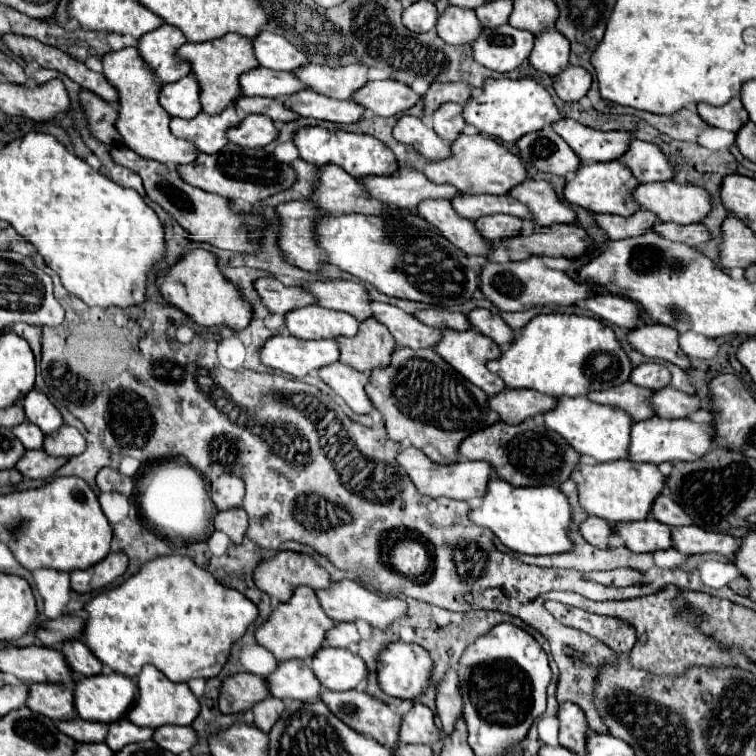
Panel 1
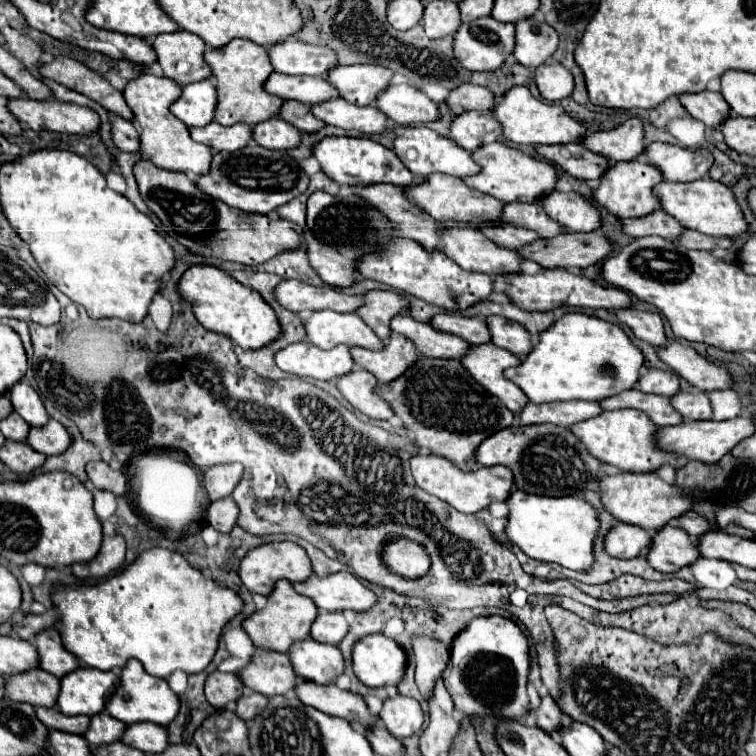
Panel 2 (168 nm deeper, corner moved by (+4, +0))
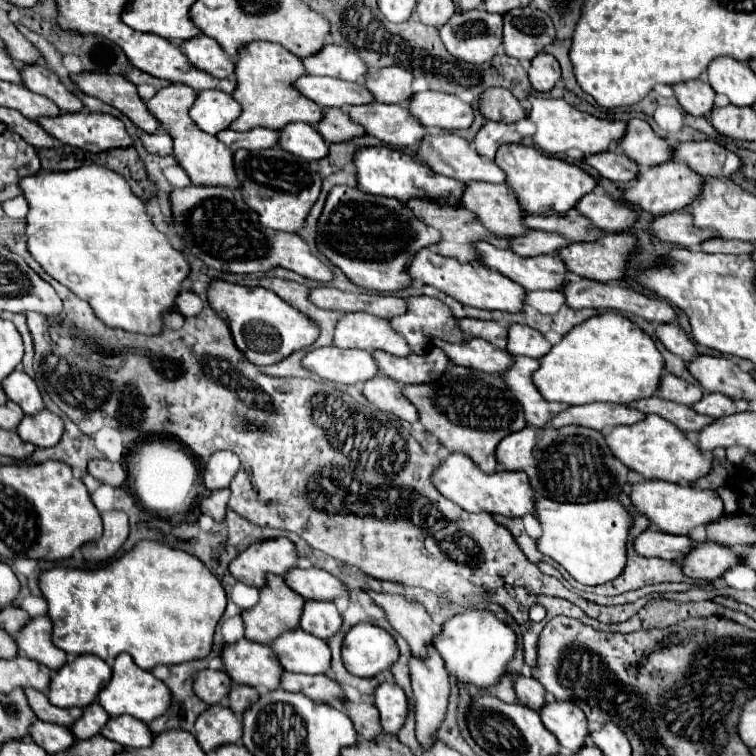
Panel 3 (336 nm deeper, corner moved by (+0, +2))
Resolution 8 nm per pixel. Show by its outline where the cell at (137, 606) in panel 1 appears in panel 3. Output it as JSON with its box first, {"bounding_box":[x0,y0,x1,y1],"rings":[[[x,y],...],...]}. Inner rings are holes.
{"bounding_box":[38,541,226,671],"rings":[[[140,541],[122,557],[98,569],[54,567],[42,571],[38,587],[48,603],[52,621],[52,641],[68,655],[98,655],[108,665],[120,653],[130,653],[140,669],[150,671],[154,665],[176,665],[206,657],[212,647],[212,637],[218,619],[226,609],[226,593],[220,581],[194,555],[172,549],[156,541]]]}

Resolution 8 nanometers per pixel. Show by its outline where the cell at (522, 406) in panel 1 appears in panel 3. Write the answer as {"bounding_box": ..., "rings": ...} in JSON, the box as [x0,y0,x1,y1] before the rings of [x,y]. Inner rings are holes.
{"bounding_box":[552,403,644,433],"rings":[[[590,403],[590,405],[576,405],[568,407],[556,419],[552,419],[552,427],[566,427],[566,425],[582,425],[596,429],[600,433],[608,433],[618,425],[632,425],[644,419],[644,413],[630,409],[626,405],[614,403]]]}

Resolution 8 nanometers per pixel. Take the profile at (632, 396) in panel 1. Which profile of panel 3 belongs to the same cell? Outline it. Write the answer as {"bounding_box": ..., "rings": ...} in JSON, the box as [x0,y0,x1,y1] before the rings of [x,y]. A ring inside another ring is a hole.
{"bounding_box":[628,397,714,433],"rings":[[[660,397],[640,399],[636,403],[630,403],[628,407],[634,407],[638,411],[642,411],[642,413],[656,413],[656,415],[664,417],[666,421],[674,423],[684,433],[700,433],[704,427],[708,427],[708,423],[714,421],[714,419],[710,419],[706,415],[700,415],[700,413],[692,411],[692,407],[672,403],[672,401],[664,401]]]}

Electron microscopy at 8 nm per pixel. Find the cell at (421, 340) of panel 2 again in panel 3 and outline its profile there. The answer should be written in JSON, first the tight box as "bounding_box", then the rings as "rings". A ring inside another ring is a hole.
{"bounding_box":[436,337,512,375],"rings":[[[478,337],[470,339],[468,343],[446,343],[446,341],[436,341],[436,343],[440,349],[446,351],[446,355],[456,365],[472,367],[494,375],[504,373],[512,365],[512,355],[506,349],[498,349],[492,343]]]}

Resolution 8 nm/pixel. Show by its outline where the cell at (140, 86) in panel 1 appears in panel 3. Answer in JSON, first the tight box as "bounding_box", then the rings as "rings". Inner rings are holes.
{"bounding_box":[146,83,240,189],"rings":[[[172,83],[172,85],[160,89],[150,101],[146,101],[146,105],[148,105],[150,113],[160,121],[160,125],[168,129],[170,137],[174,139],[174,157],[180,163],[180,167],[188,173],[188,177],[192,179],[194,185],[240,189],[240,179],[236,177],[234,163],[232,163],[234,151],[230,147],[226,147],[222,141],[218,141],[216,137],[200,131],[188,115],[188,107],[192,107],[192,103],[196,101],[196,95],[198,93],[192,87]]]}

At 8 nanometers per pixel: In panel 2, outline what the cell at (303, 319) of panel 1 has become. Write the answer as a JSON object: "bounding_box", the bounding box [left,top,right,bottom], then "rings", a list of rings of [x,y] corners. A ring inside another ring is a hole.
{"bounding_box":[304,311,384,349],"rings":[[[316,311],[304,319],[304,329],[306,339],[320,349],[332,349],[340,343],[366,349],[382,349],[384,345],[356,313]]]}

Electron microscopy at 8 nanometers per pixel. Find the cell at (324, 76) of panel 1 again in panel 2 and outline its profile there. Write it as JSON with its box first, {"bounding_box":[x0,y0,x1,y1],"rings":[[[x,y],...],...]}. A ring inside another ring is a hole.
{"bounding_box":[326,65,392,105],"rings":[[[336,65],[326,73],[326,79],[342,99],[354,105],[372,105],[376,95],[386,89],[392,71],[380,65]]]}

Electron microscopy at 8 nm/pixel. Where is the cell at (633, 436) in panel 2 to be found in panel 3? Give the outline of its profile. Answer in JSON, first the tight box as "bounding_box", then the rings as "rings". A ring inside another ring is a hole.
{"bounding_box":[606,415,712,485],"rings":[[[646,415],[644,421],[636,425],[620,425],[614,427],[606,435],[606,443],[610,451],[632,471],[642,473],[646,479],[660,479],[668,483],[688,481],[690,485],[712,471],[712,459],[708,459],[688,437],[684,431],[662,419],[660,415]]]}

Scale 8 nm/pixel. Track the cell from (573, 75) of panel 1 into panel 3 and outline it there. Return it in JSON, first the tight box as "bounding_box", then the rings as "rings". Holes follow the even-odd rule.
{"bounding_box":[528,53,560,91],"rings":[[[540,53],[530,61],[528,79],[536,91],[550,91],[560,79],[560,65],[548,53]]]}

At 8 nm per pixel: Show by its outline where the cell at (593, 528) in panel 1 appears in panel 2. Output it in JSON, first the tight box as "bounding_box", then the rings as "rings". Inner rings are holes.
{"bounding_box":[604,521,652,559],"rings":[[[618,521],[614,527],[608,529],[604,537],[604,551],[612,557],[632,559],[632,557],[638,557],[640,551],[644,551],[650,545],[650,539],[652,539],[652,533],[636,525],[626,525]]]}

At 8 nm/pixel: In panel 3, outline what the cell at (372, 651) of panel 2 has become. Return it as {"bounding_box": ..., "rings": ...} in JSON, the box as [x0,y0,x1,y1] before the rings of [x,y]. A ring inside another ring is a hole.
{"bounding_box":[342,623,398,677],"rings":[[[372,623],[350,627],[342,643],[344,667],[356,677],[374,677],[392,667],[398,659],[394,637]]]}

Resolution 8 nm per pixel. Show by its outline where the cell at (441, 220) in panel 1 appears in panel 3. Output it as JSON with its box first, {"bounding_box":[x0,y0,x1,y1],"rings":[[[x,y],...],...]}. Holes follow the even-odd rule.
{"bounding_box":[476,243,568,291],"rings":[[[476,243],[482,263],[512,281],[520,283],[526,291],[558,291],[566,285],[568,269],[556,255],[538,255],[524,259],[510,249],[496,249],[490,243]]]}

